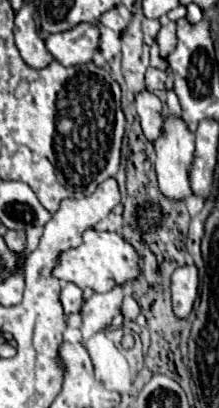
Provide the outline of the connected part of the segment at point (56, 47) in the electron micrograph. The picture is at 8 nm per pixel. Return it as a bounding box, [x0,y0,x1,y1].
[45,24,99,66]

